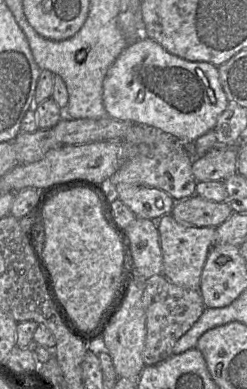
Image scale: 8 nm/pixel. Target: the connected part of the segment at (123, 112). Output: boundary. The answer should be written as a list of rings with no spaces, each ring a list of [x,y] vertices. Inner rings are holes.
[[[144,36],[143,38],[128,44],[108,69],[103,82],[103,105],[107,115],[115,120],[152,126],[175,136],[184,143],[193,143],[198,137],[215,128],[218,117],[224,112],[228,105],[228,100],[221,86],[218,67],[207,62],[191,62],[172,55],[158,43]]]

